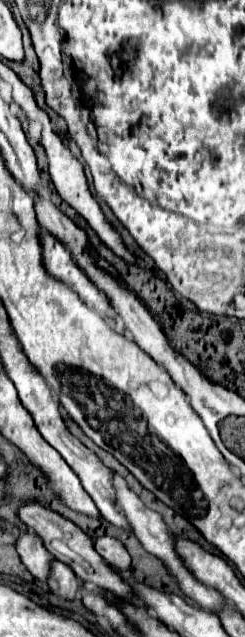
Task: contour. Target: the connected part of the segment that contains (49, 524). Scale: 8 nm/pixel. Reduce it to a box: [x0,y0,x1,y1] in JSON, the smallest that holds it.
[18,502,132,600]

